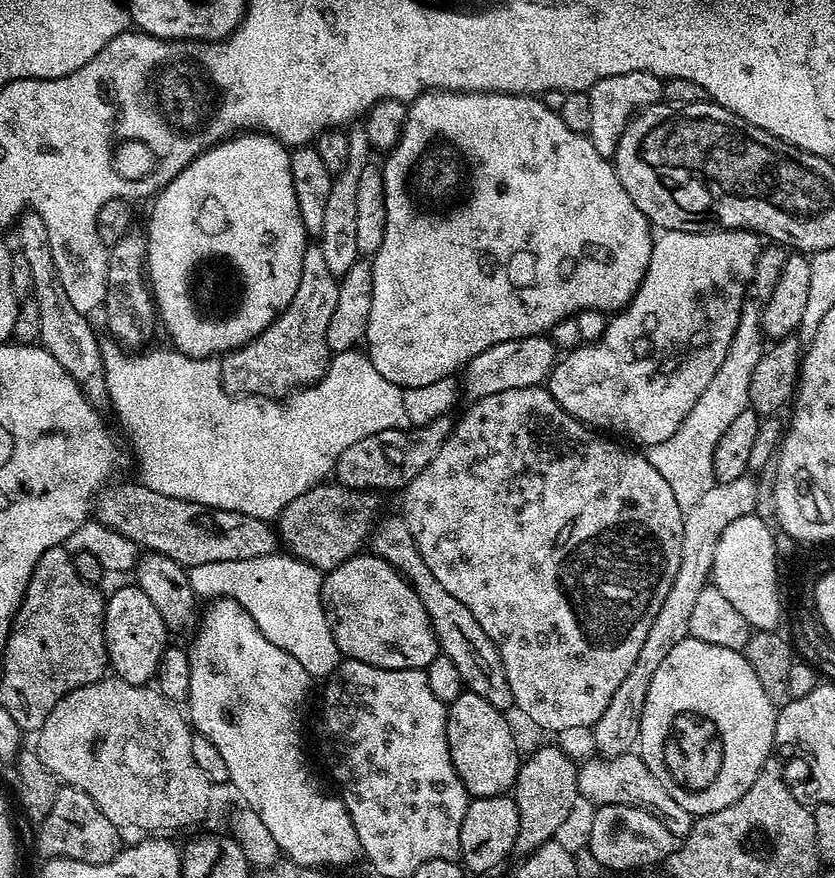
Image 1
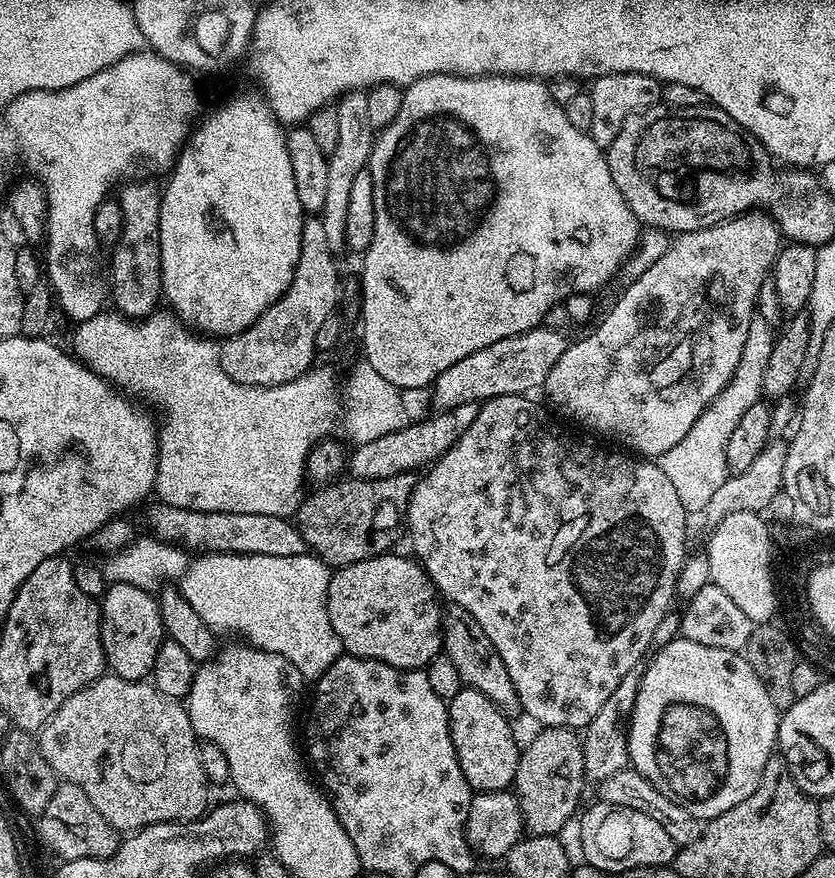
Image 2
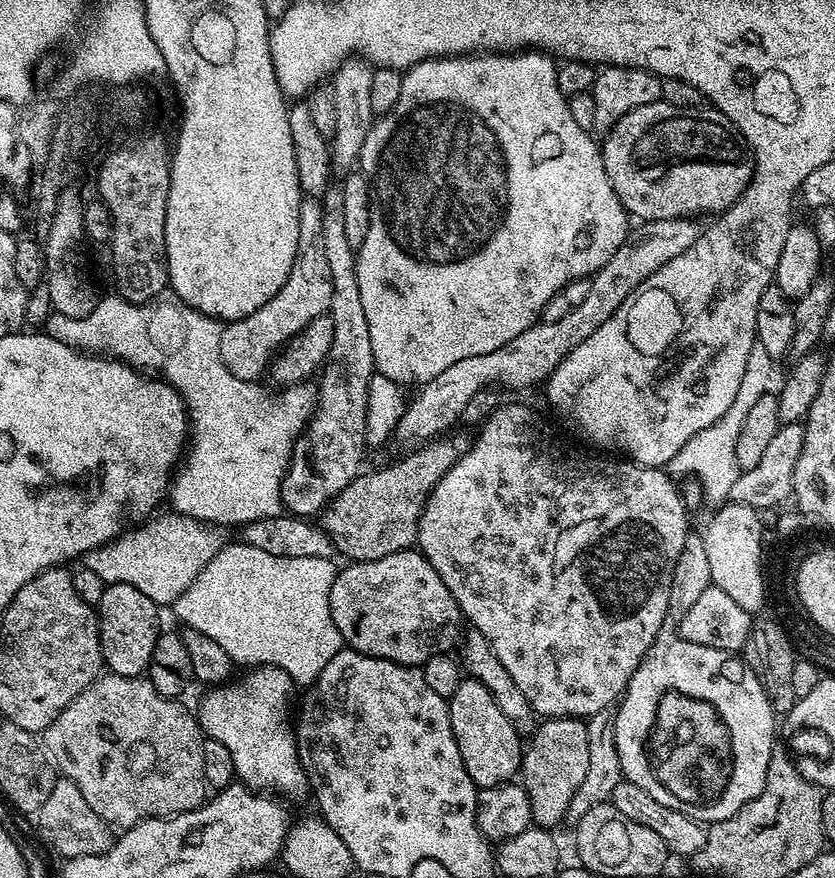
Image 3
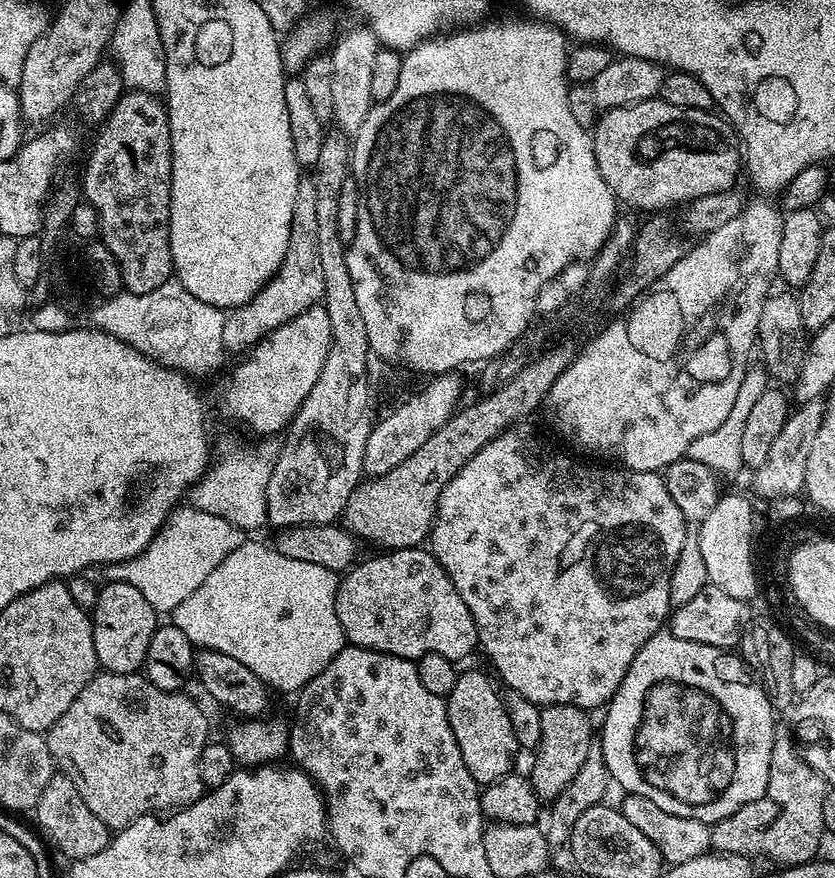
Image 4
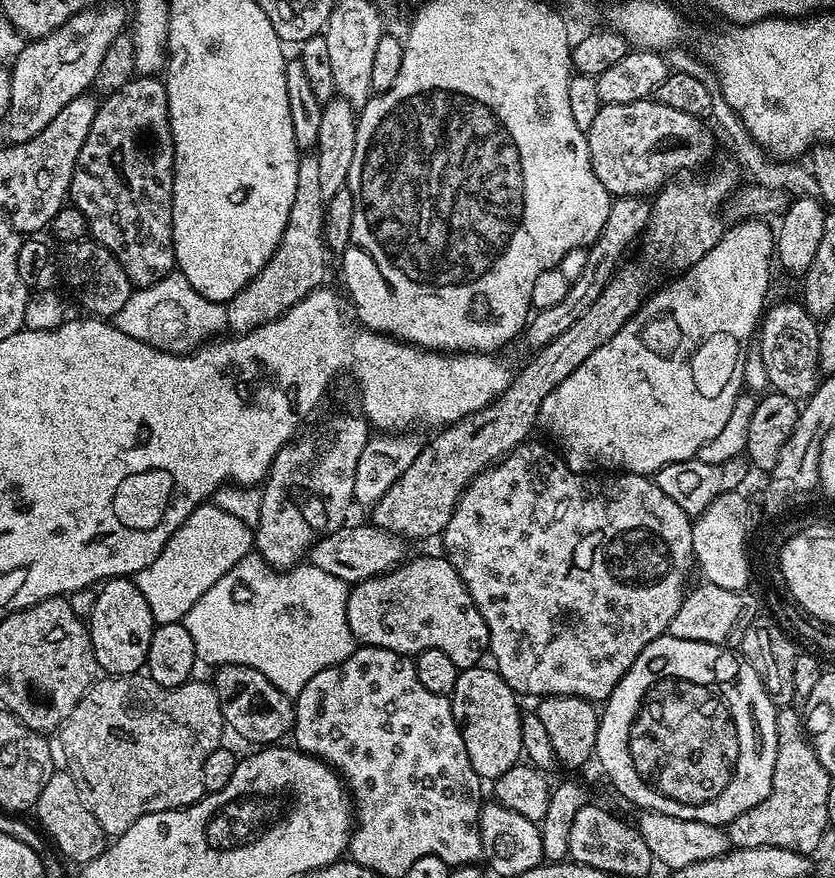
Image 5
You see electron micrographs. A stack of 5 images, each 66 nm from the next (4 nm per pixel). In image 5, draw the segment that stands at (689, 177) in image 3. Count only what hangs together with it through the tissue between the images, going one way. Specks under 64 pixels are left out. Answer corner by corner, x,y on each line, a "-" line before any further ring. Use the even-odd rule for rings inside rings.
655,98
625,104
601,104
598,115
586,134
592,169
594,174
598,174
598,182
602,182
602,186
606,186
606,190
613,197
647,197
659,192
669,180
705,167
703,164
715,154
716,148
718,149
717,137
712,137
708,126
703,120
690,114
682,114
682,110
662,106

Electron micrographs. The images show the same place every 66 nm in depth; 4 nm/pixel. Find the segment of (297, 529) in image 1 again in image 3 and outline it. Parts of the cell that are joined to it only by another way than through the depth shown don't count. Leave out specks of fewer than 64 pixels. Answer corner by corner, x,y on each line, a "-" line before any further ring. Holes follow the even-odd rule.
444,434
439,438
433,438
419,446
413,447
409,456
404,456
401,460
396,460
393,464
388,464
385,468
380,468
377,472
361,471
360,475
350,482
341,492
319,513
318,524
323,528
324,533
330,538
333,549
337,553
341,552
348,562
358,560
377,560
386,558
386,554
394,554
411,549
416,544
416,531
420,525
420,515
424,509
428,496
432,493
432,488
438,484
442,474
454,466
458,458
470,446
469,437
452,436

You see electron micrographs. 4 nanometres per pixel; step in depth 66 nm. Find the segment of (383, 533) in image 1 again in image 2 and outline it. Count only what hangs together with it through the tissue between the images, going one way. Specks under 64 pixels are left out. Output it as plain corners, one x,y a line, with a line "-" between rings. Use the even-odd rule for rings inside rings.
455,606
449,609
449,612
447,609
442,616
443,655
448,656
450,662
454,662
458,678
462,678
465,688
473,688
486,694
486,698
490,698
490,702
498,706
503,716
519,717
522,709
518,690
514,690
514,682
510,682
510,674
506,674
506,665
502,658
498,658
498,650
494,650
494,642
486,638
486,630
482,630
482,626
478,626
478,622
474,622
474,618
466,610

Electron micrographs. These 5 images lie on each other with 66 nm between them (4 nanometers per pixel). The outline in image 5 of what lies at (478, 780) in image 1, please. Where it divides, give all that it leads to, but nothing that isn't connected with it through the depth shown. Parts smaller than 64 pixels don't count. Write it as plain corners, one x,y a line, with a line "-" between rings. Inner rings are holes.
477,666
461,671
451,694
454,722
466,742
470,766
481,781
495,782
506,770
522,760
522,709
516,705
517,693
500,677
495,667

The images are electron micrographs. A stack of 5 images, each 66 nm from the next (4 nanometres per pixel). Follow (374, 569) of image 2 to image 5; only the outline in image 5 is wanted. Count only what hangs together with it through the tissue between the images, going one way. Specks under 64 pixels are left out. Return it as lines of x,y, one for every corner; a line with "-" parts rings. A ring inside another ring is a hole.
440,554
405,559
381,576
351,585
346,618
354,640
361,645
394,650
404,656
426,650
442,650
442,654
447,654
450,662
461,670
477,667
489,651
488,627
478,606
474,606
474,598
470,598
470,590
466,590
458,570
454,570
452,563

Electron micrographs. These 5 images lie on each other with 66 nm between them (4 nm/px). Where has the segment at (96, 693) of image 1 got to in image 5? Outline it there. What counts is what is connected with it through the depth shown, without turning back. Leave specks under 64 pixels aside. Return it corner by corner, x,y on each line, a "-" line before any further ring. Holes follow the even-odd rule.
137,674
97,679
96,683
86,690
86,694
78,702
78,706
74,706
74,710
70,710
70,718
66,718
60,725
58,737
60,736
60,748
64,751
64,760
68,763
65,764
66,771
72,775
74,782
78,782
78,790
86,802
90,814
94,814
94,818
98,818
98,826
102,826
106,835
115,838
121,836
126,830
130,830
130,826
134,826
134,822
146,814
165,812
175,808
189,808
197,800
201,800
206,795
202,786
202,766
206,766
208,755
215,748
221,747
220,735
223,732
226,732
226,725
222,718
218,694
211,683
203,684
199,678
193,678
177,688
163,688
158,686
158,682
154,682
147,674

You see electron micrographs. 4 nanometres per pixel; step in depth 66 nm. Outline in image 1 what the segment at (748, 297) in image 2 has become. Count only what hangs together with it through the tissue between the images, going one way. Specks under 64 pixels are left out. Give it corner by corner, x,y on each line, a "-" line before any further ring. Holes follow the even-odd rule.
730,228
727,230
709,230
706,232
665,232
661,231
652,241
652,254
646,274
634,294
634,298
625,307
620,309
607,321
605,332
592,343
581,343
567,354
561,355
552,367
552,373
548,375
546,387
548,393
576,420
581,420
593,430
603,430
608,434
615,434
617,437
629,436
637,440
643,446
651,446
658,442
666,442
678,426
682,426
682,418
694,410
694,402
702,398
702,390
710,386
714,374
718,374
718,366
722,366
722,358
726,358
726,350
734,338
734,330
738,330
738,318
742,314
742,306
746,299
746,289
751,285
754,266
760,257
762,240
755,232
749,232
742,228

